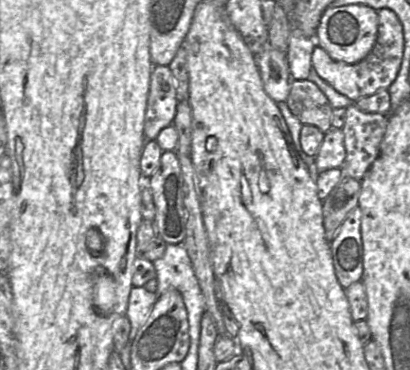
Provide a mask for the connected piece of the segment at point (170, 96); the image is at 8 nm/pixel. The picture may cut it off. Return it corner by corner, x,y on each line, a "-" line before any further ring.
154,66
144,120
144,136
155,140
162,129
172,125
178,105
175,78
168,66

